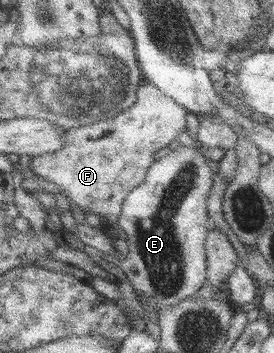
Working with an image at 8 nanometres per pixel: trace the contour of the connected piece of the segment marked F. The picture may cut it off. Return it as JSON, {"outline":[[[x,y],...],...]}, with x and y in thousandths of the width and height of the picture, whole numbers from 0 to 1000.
{"outline":[[[515,232],[493,258],[485,297],[434,317],[405,340],[391,337],[391,346],[354,351],[347,368],[361,368],[361,357],[369,357],[369,374],[376,374],[361,391],[325,391],[332,368],[339,368],[332,357],[266,360],[266,368],[237,365],[223,380],[226,411],[182,433],[117,442],[102,473],[128,501],[201,521],[215,533],[219,550],[230,550],[241,567],[281,589],[281,598],[307,606],[328,601],[347,606],[350,618],[387,623],[427,660],[427,677],[460,683],[453,657],[427,635],[449,564],[489,527],[522,513],[536,479],[562,459],[562,431],[624,411],[635,399],[642,402],[646,382],[679,371],[675,323],[675,309],[624,286],[624,278],[580,263],[580,255],[562,244]]]}

